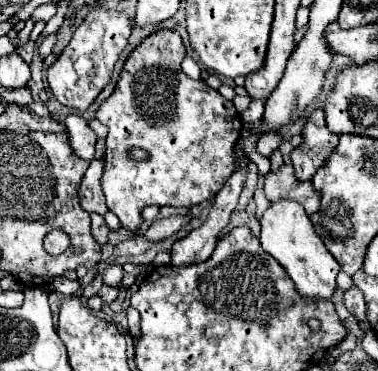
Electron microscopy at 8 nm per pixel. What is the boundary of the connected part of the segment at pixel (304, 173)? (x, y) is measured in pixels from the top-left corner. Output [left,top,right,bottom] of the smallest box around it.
[291,110,339,182]

